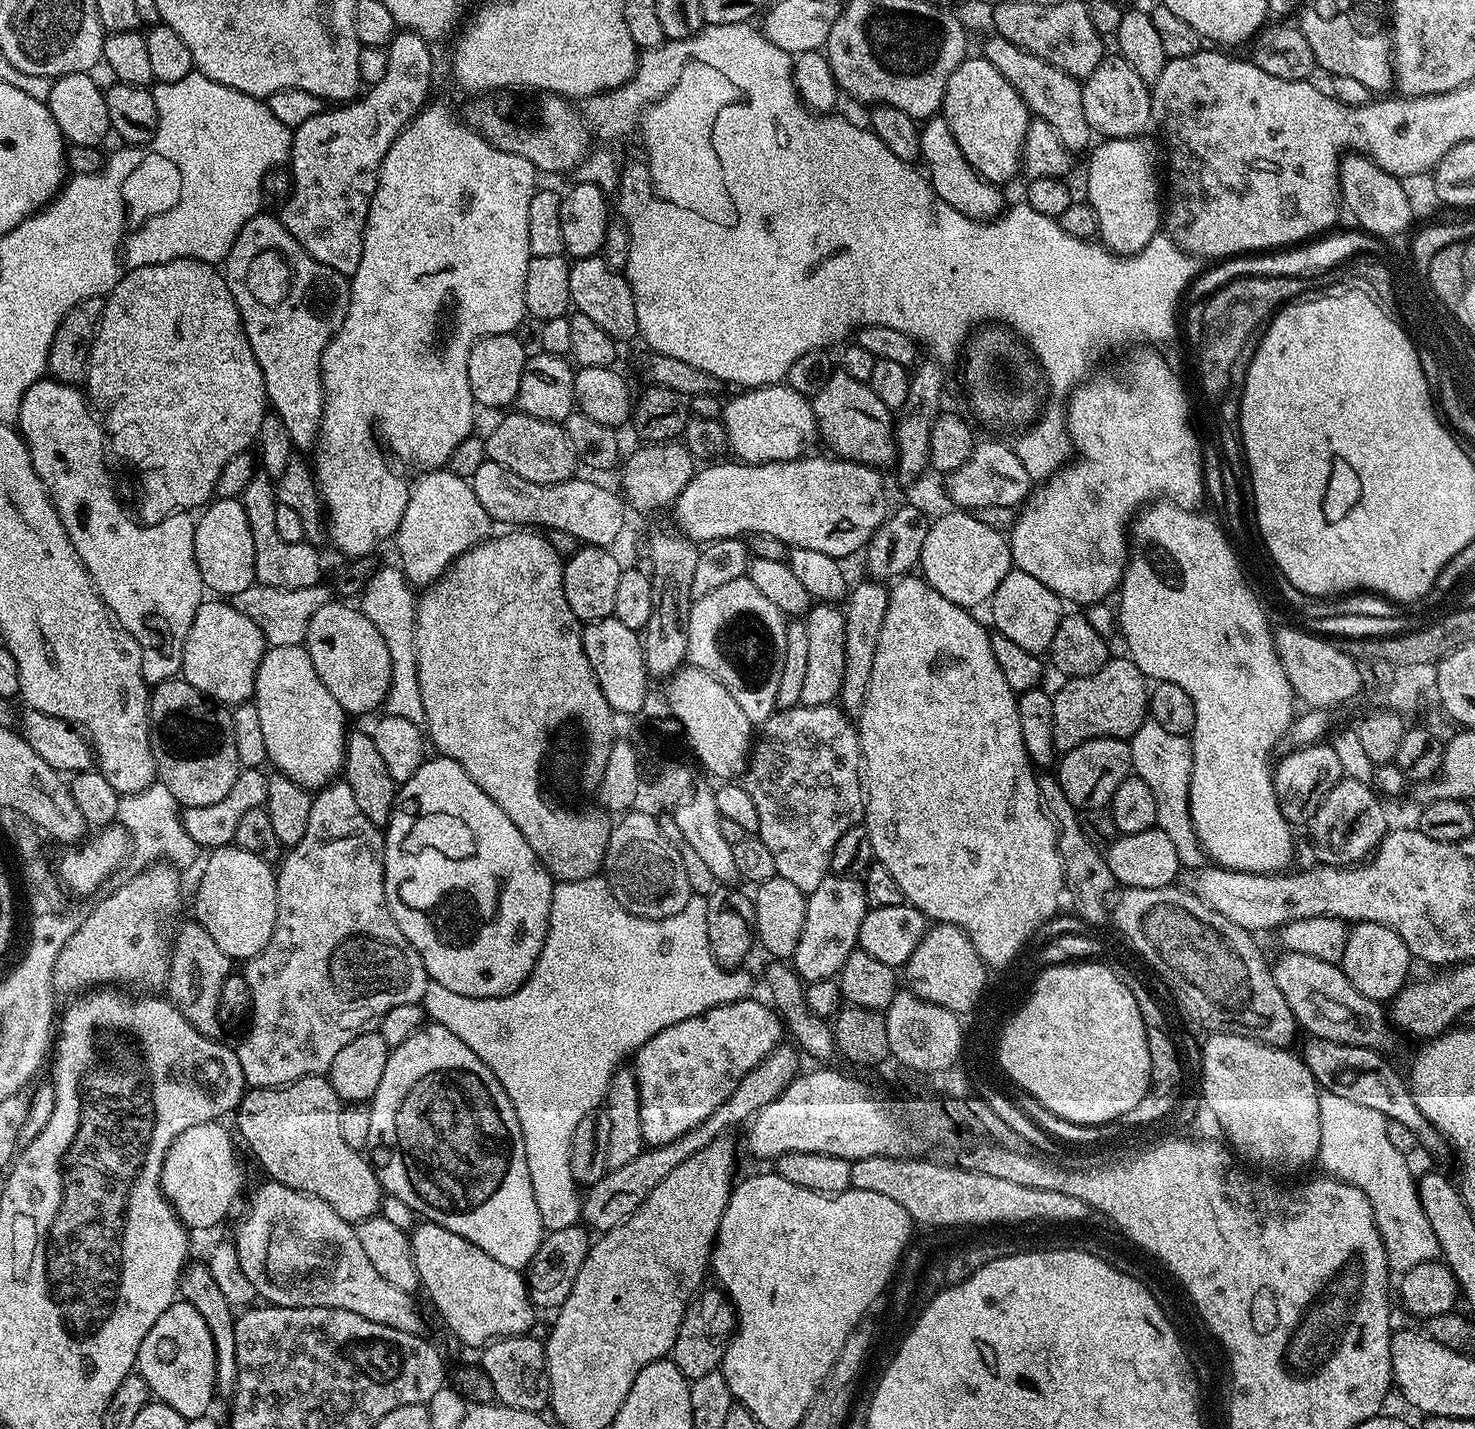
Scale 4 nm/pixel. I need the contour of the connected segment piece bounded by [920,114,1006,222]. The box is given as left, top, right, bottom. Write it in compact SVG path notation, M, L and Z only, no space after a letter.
M937 114L923 121L920 128L920 160L933 190L946 202L946 206L954 206L958 214L966 214L971 220L995 220L1005 211L1004 196L999 187L984 180L966 162L966 154L958 150L958 142L954 142L954 134L950 134L950 126L944 121L943 115Z

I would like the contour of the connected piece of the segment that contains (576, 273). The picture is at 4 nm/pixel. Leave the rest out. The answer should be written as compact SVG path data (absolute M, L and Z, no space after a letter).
M603 255L587 256L572 260L570 264L571 307L586 314L601 330L606 330L610 338L617 342L636 340L638 336L638 314L634 314L634 294L623 271L611 268Z

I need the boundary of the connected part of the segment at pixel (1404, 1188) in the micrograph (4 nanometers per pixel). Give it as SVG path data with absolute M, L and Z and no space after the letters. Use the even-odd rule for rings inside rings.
M1321 1091L1318 1098L1318 1118L1322 1126L1319 1167L1324 1167L1321 1169L1337 1180L1358 1186L1358 1190L1362 1190L1370 1200L1377 1224L1386 1228L1388 1224L1393 1234L1430 1232L1430 1222L1426 1222L1426 1214L1418 1198L1417 1177L1412 1177L1404 1161L1407 1160L1405 1153L1394 1150L1386 1135L1387 1118L1378 1114L1378 1110L1325 1091ZM1403 1216L1404 1220L1400 1220Z

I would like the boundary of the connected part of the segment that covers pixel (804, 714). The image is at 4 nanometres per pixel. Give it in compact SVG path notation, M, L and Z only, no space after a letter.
M835 703L822 706L800 704L772 712L759 725L742 783L758 809L758 837L774 857L776 875L786 878L806 894L818 890L822 878L830 875L838 838L864 819L860 733L857 725Z

